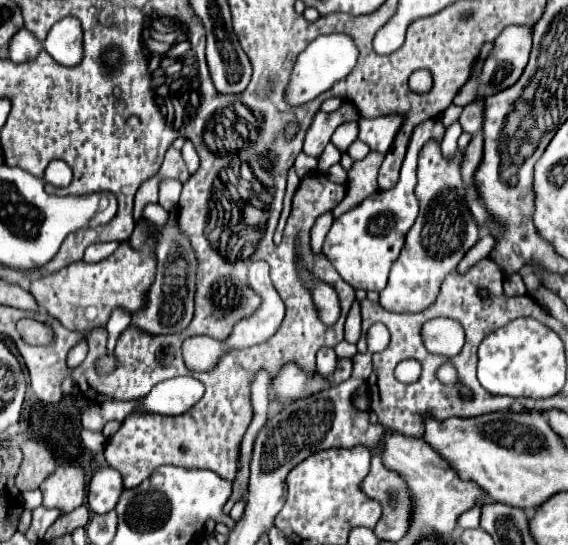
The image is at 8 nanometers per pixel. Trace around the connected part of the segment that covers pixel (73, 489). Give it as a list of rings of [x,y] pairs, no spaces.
[[[58,464],[54,474],[50,474],[40,484],[44,506],[60,508],[64,514],[84,504],[86,498],[86,472],[76,464]]]

